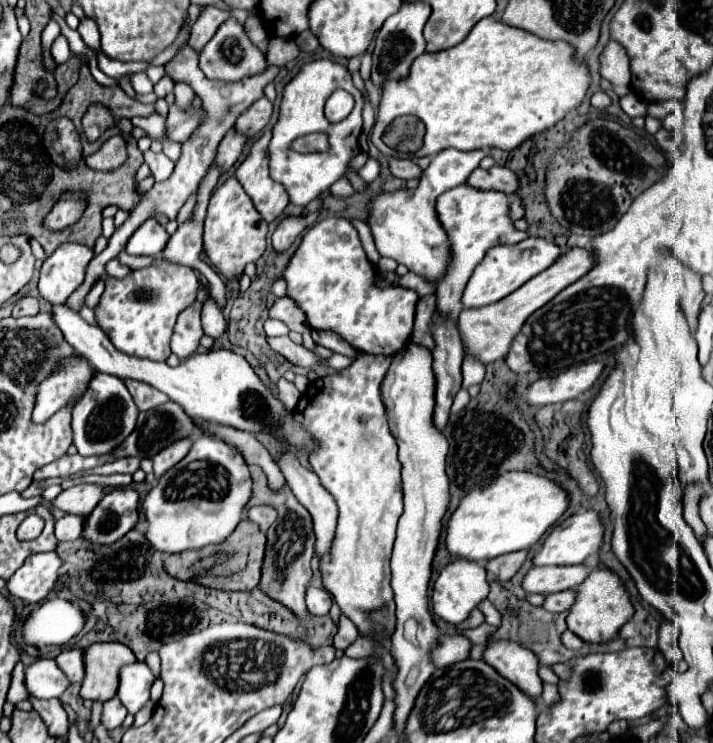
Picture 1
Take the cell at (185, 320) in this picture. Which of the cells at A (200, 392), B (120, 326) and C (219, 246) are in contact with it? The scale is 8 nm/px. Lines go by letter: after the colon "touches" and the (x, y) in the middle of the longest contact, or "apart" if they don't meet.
A: touches (189, 356)
B: touches (175, 322)
C: apart

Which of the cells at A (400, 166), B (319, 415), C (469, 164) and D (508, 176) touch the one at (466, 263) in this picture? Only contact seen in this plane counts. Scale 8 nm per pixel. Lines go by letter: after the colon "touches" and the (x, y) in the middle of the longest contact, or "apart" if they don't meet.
A: apart
B: apart
C: touches (443, 227)
D: touches (487, 190)

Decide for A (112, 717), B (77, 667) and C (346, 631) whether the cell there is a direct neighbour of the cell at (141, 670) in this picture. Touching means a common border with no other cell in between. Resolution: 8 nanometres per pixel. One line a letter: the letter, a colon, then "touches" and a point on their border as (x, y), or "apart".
A: touches (122, 704)
B: apart
C: apart

